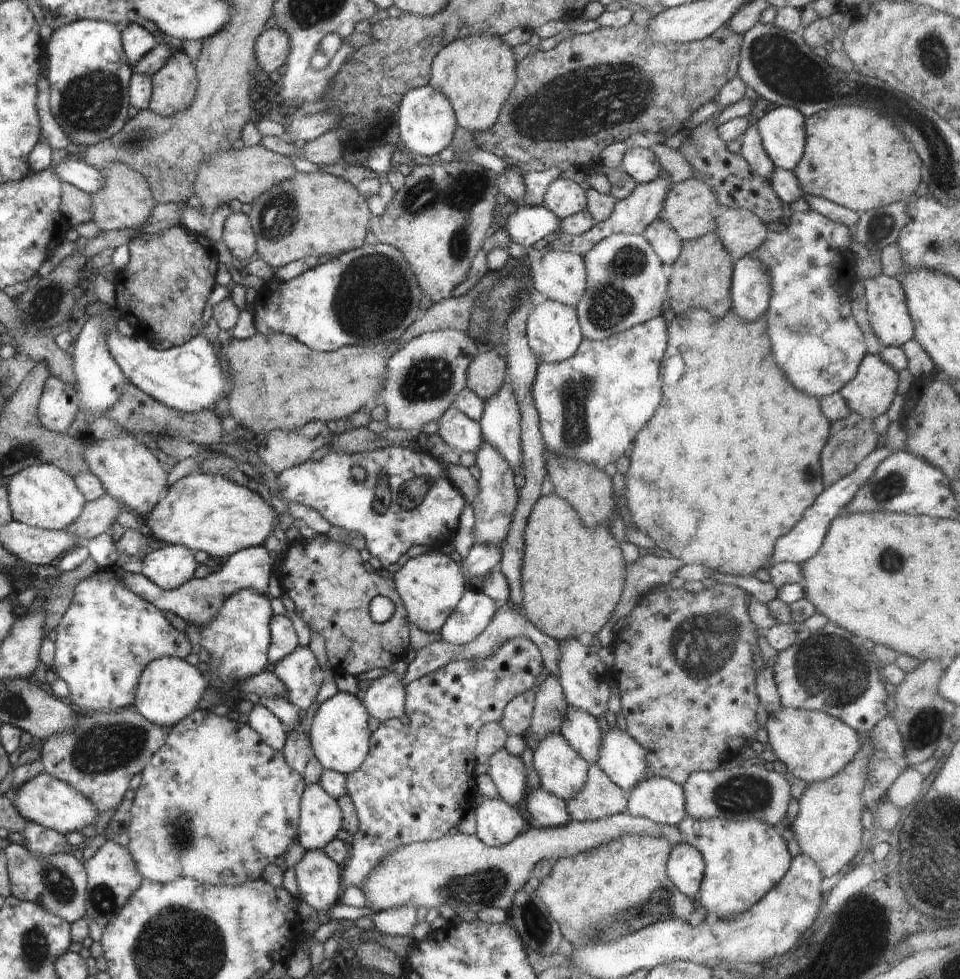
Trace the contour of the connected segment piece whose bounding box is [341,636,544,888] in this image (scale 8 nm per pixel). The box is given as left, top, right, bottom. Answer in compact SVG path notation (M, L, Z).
M517 636L485 661L455 660L405 686L402 718L382 721L378 729L371 732L369 751L364 762L360 768L346 775L347 793L359 820L358 830L350 845L349 859L341 868L341 878L348 886L361 888L372 869L404 845L438 840L450 828L460 824L478 795L475 774L478 731L486 723L500 722L506 704L522 692L533 690L536 677L543 670L543 658L538 647L530 639Z

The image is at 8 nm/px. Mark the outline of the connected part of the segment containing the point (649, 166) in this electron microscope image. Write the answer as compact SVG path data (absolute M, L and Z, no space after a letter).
M631 147L624 154L622 168L638 183L656 180L663 172L655 152L648 147Z

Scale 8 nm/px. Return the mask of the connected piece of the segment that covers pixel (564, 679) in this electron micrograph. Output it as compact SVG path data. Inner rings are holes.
M578 638L566 639L559 642L560 656L558 659L559 681L570 707L587 712L594 718L604 716L608 711L608 677L606 668L598 655L599 645L584 645Z

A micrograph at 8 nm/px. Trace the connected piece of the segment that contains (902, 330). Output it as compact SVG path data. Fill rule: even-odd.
M884 273L868 278L860 277L857 281L864 286L867 321L881 348L901 347L914 338L914 325L907 309L906 295L901 282L896 277Z

